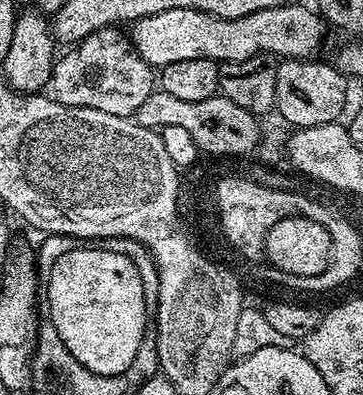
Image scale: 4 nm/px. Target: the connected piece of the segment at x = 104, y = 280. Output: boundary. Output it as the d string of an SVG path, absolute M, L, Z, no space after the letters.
M101 248L70 250L67 254L60 255L50 270L50 279L47 282L45 279L44 302L45 305L46 302L50 305L48 316L52 324L56 324L56 332L60 332L60 340L64 340L68 352L76 356L76 360L84 364L84 368L100 376L125 375L140 349L146 320L144 284L140 284L136 264L132 264L128 256L120 256L120 252Z

